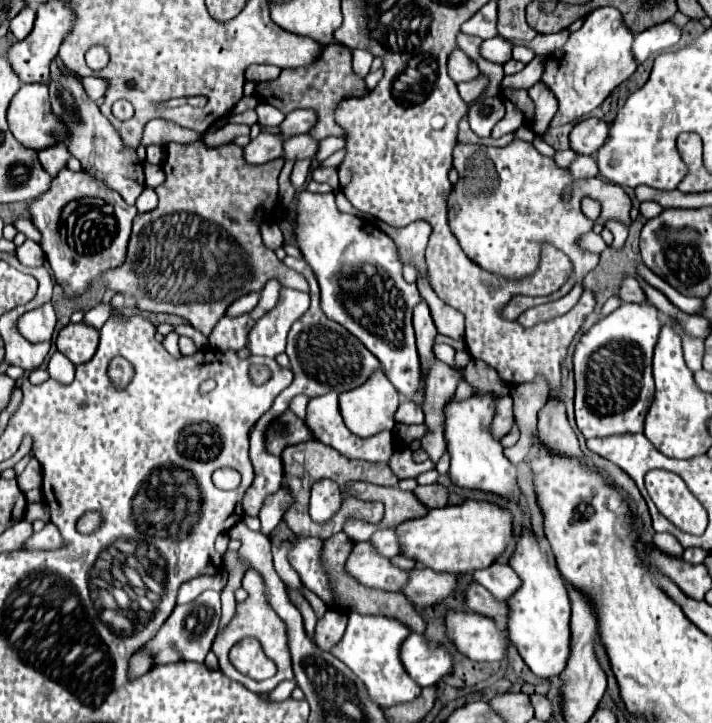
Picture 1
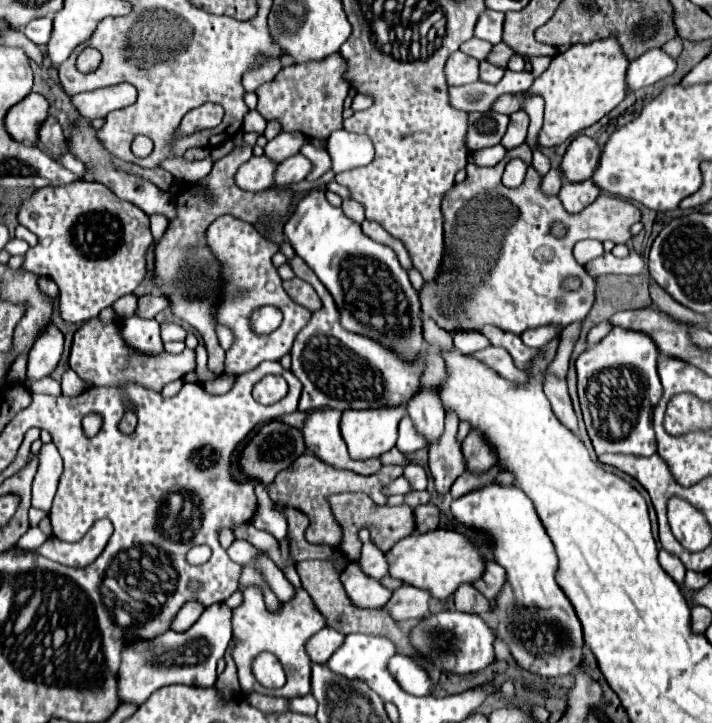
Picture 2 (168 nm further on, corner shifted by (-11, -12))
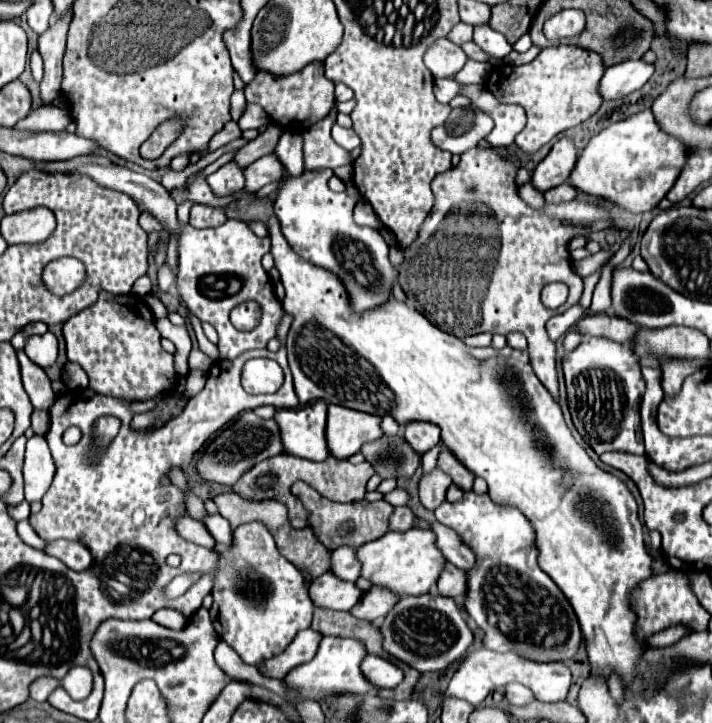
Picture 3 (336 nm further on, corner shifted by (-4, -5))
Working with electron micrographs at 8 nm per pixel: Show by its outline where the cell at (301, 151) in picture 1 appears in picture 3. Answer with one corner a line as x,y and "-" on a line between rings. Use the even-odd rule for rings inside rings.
271,153
271,155
265,155
265,157
253,161
251,165
247,165
243,173
245,173
245,187
243,187
243,191
253,195
261,187
265,187
267,183
279,181
285,175
285,169
279,163
277,155

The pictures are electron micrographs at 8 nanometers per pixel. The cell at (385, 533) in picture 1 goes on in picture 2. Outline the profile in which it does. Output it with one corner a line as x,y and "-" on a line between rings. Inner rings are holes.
362,529
359,532
359,538
362,541
360,566
364,568
364,572
368,572
368,576
372,576
372,578
376,578
376,580
388,576
386,552
382,552
376,544
372,544
368,529

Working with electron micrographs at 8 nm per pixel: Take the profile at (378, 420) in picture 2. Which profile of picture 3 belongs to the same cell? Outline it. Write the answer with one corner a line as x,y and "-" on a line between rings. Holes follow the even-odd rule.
329,405
325,427
329,453
337,459
347,459
355,455
363,443
375,441
383,435
379,421
379,417
373,417
369,413
357,413
355,409

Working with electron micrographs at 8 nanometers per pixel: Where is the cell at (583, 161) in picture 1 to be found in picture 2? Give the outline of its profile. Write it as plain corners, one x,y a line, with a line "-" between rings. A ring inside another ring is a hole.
584,180
584,182
564,182
558,196
560,196
566,212
578,214
586,206
590,206
600,196
600,192
602,190
596,188
594,180

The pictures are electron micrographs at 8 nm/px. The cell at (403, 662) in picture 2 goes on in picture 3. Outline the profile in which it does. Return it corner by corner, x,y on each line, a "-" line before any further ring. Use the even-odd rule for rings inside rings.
365,655
361,661
361,673
363,677
371,683
377,685
377,689
393,689
403,681
403,671
397,669
393,663
375,657
375,655

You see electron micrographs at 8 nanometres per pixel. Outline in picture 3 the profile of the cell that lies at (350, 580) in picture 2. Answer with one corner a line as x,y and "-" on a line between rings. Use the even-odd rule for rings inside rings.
323,573
313,579
307,589
315,607
333,611
349,611
363,595
355,583
341,581
339,577
333,577
333,573

